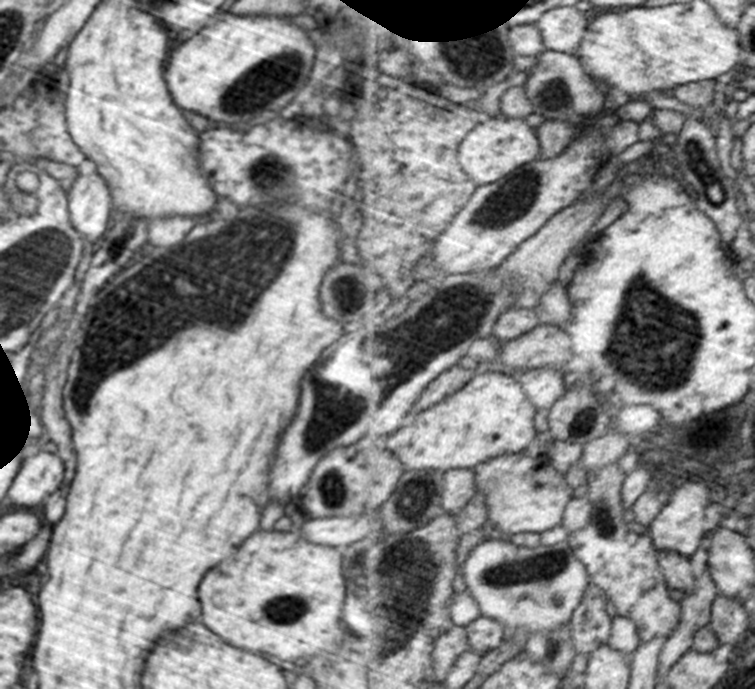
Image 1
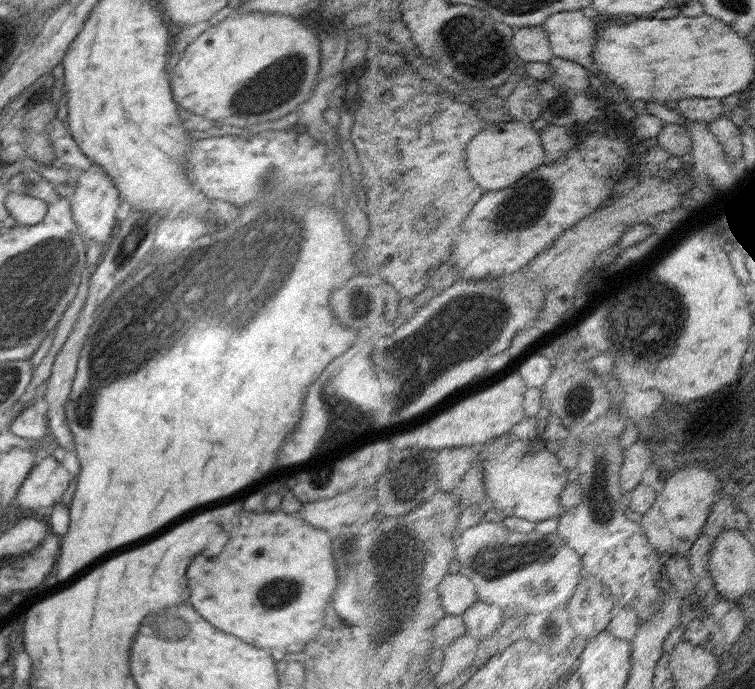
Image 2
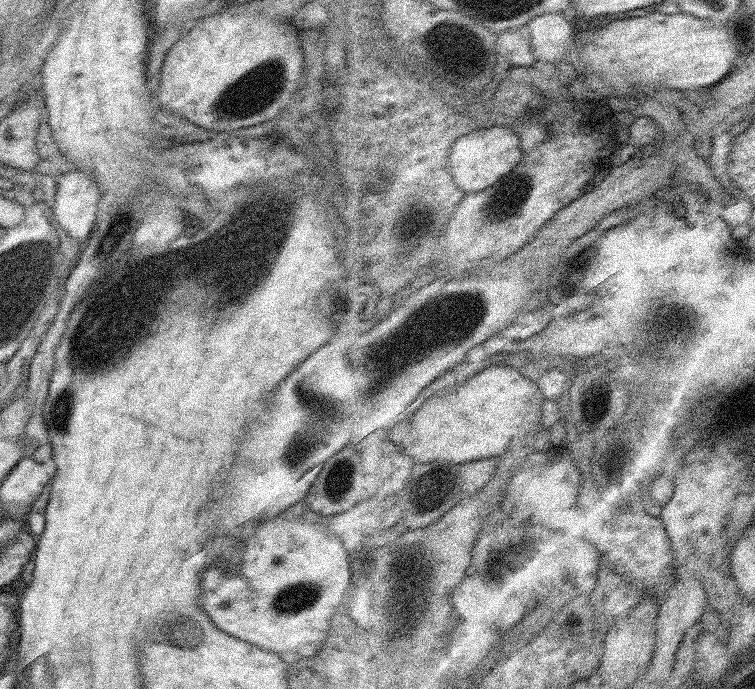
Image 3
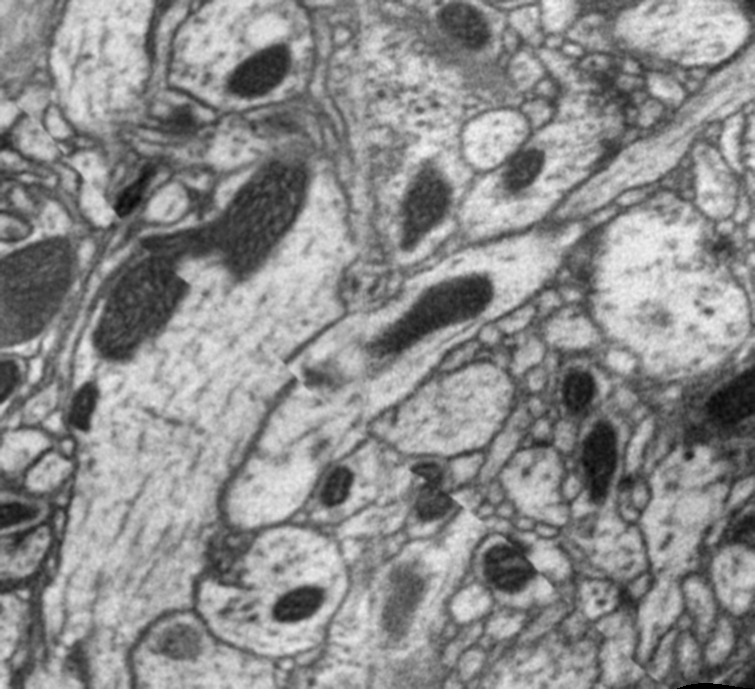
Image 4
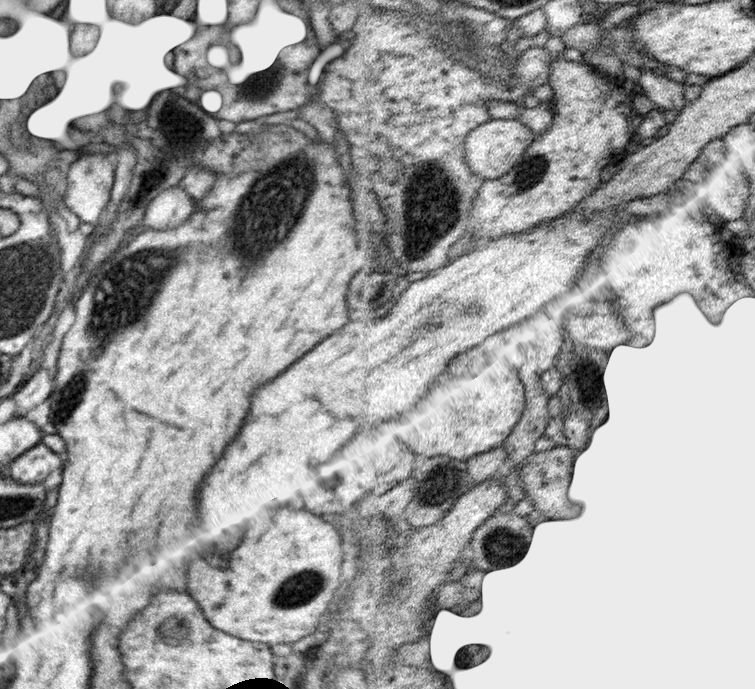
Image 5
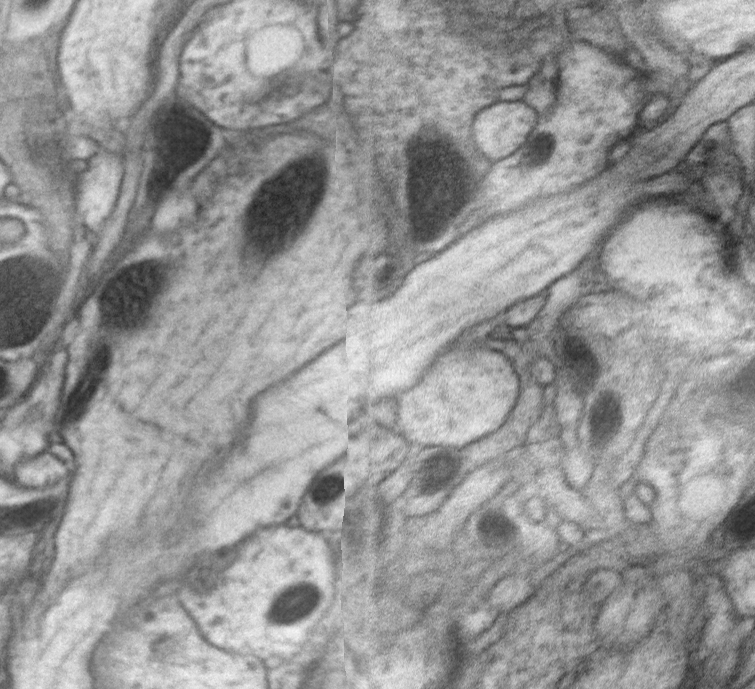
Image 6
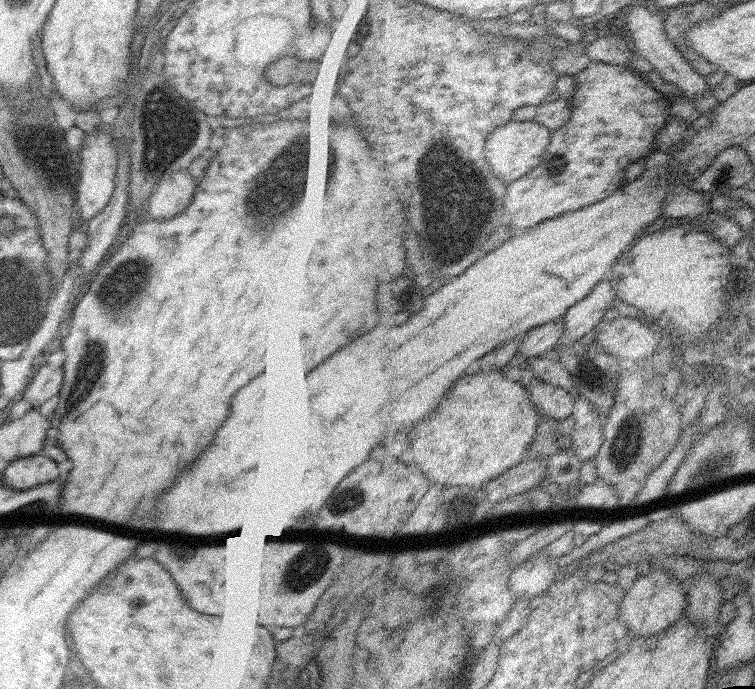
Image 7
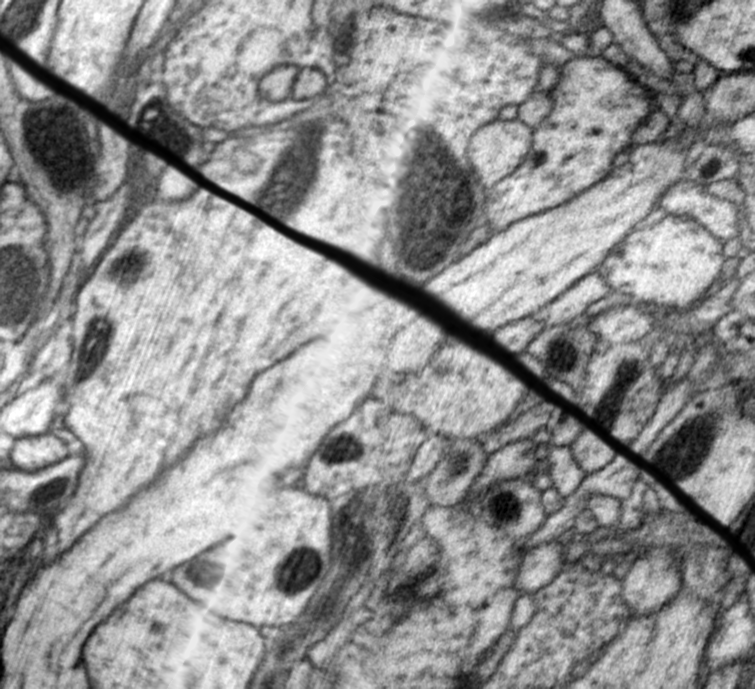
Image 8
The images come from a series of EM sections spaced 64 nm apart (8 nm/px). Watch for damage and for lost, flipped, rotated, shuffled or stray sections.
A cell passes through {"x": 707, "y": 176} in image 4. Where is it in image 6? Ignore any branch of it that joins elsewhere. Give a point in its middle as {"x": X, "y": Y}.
{"x": 728, "y": 187}

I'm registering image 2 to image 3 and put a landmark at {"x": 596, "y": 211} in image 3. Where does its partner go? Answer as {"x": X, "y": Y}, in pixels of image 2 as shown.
{"x": 625, "y": 222}

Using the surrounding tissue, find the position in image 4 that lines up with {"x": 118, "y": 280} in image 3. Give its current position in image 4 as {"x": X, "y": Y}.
{"x": 141, "y": 275}

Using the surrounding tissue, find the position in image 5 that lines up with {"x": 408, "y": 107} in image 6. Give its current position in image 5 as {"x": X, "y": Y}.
{"x": 403, "y": 125}

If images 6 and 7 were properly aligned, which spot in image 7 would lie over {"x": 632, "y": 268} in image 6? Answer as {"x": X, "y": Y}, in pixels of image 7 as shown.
{"x": 641, "y": 293}

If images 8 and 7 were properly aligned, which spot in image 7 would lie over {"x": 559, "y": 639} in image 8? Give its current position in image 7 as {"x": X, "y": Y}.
{"x": 563, "y": 643}

